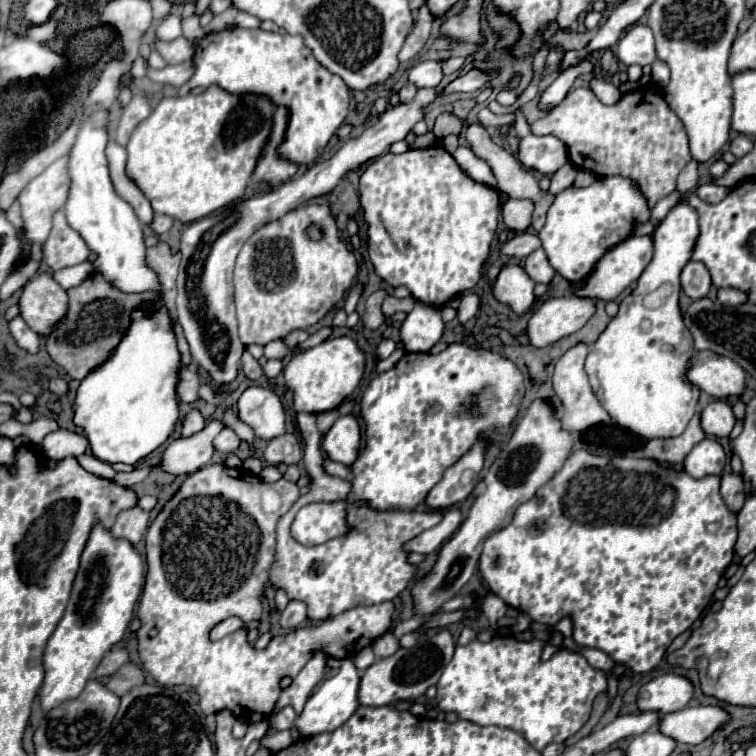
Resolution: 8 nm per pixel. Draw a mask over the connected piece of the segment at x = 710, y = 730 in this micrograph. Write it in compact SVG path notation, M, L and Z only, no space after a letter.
M687 706L675 714L665 714L659 730L677 742L701 744L729 720L731 714L721 706Z

